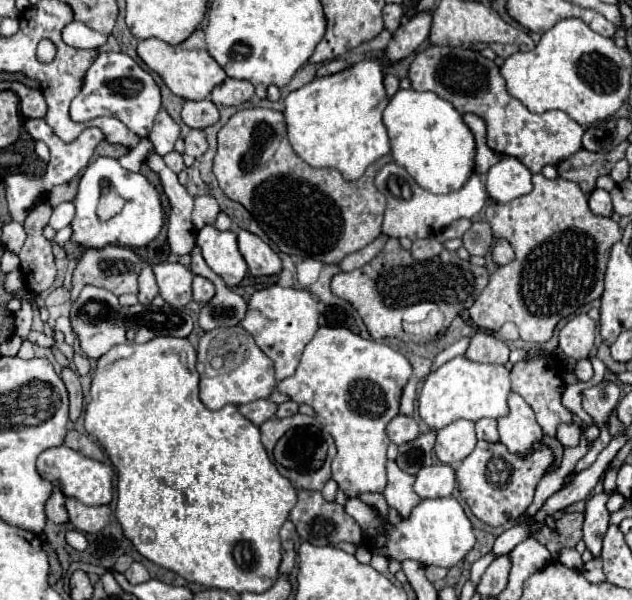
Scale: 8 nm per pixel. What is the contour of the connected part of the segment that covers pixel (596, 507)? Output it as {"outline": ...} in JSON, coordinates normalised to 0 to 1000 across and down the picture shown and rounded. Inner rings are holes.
{"outline":[[[941,823],[929,833],[926,847],[926,873],[922,873],[922,903],[929,917],[935,917],[938,930],[948,930],[948,913],[954,903],[954,887],[964,880],[964,853],[957,847],[964,823]]]}

